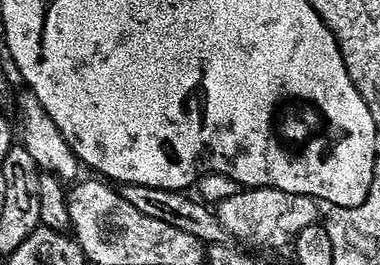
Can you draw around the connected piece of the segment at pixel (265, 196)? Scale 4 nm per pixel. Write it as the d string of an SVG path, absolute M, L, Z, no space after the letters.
M269 185L240 187L235 191L237 193L222 198L217 205L214 205L214 212L218 223L224 228L225 234L233 242L241 241L241 243L236 242L241 246L265 245L268 249L276 249L279 245L291 246L298 231L317 224L318 218L321 216L321 206L315 197L282 191Z

